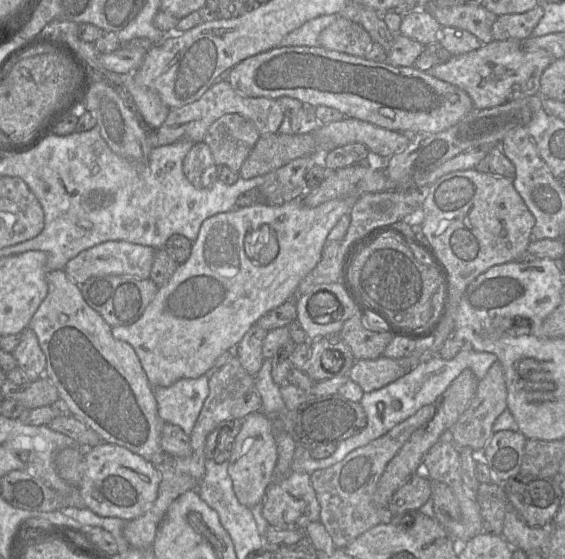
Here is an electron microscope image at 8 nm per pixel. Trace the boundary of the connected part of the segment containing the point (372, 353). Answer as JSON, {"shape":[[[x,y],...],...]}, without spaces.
{"shape":[[[357,310],[343,323],[339,335],[349,347],[355,360],[379,358],[393,339],[387,331],[373,332],[364,328],[362,315]]]}

